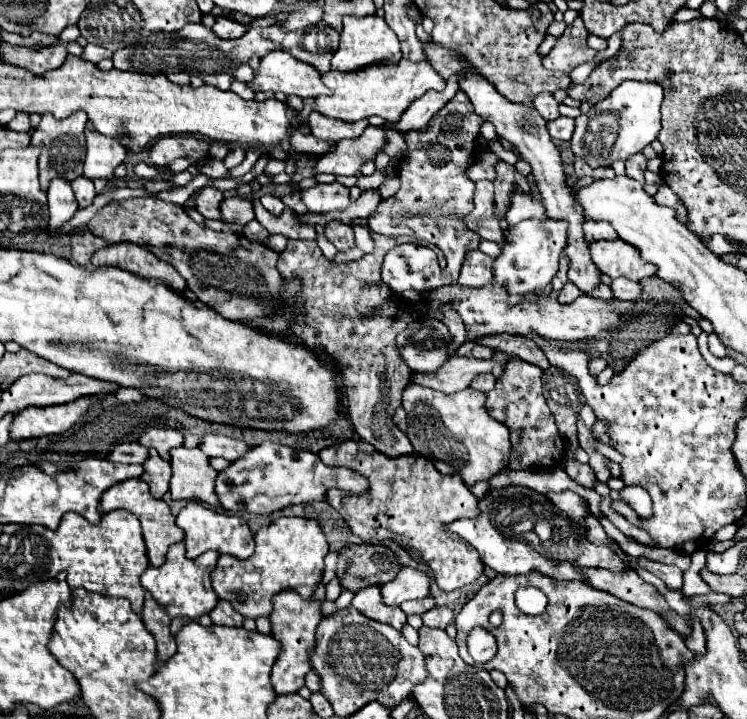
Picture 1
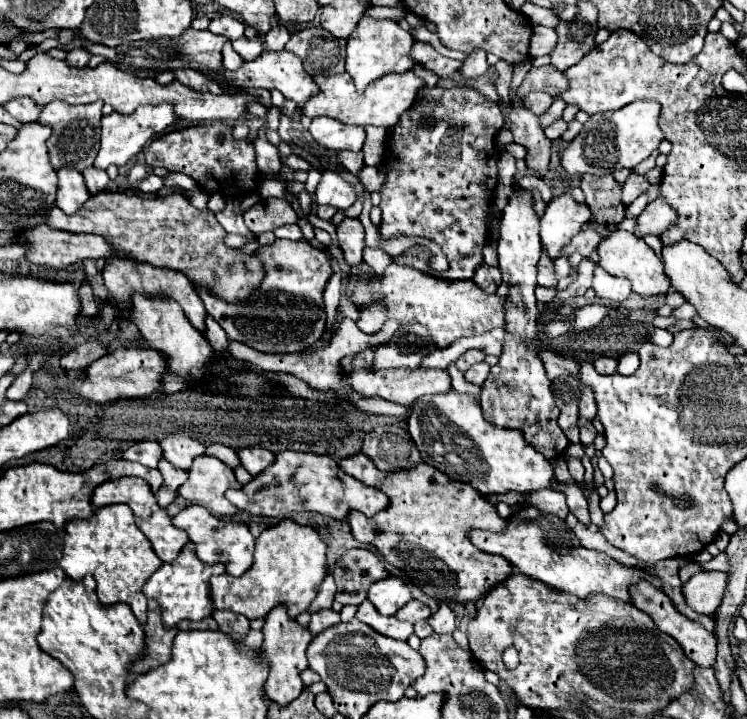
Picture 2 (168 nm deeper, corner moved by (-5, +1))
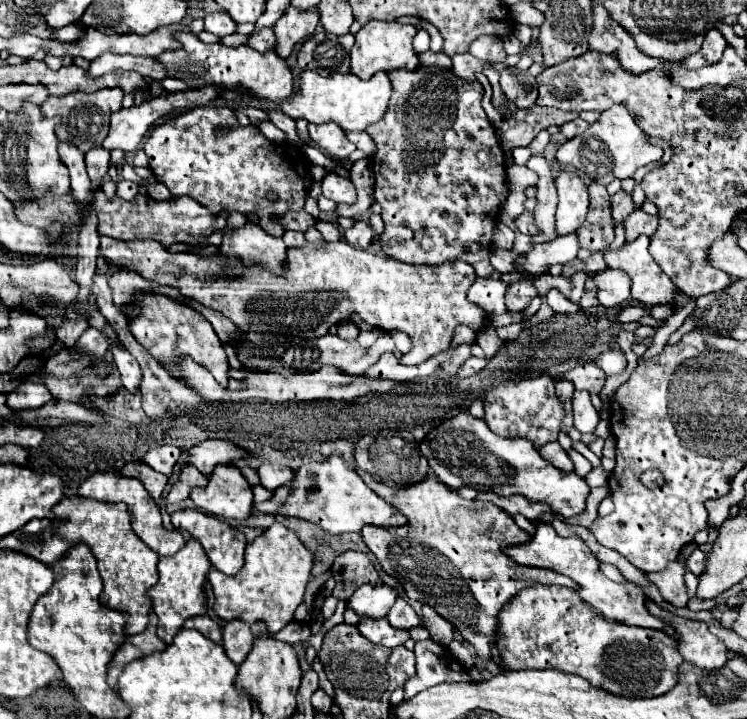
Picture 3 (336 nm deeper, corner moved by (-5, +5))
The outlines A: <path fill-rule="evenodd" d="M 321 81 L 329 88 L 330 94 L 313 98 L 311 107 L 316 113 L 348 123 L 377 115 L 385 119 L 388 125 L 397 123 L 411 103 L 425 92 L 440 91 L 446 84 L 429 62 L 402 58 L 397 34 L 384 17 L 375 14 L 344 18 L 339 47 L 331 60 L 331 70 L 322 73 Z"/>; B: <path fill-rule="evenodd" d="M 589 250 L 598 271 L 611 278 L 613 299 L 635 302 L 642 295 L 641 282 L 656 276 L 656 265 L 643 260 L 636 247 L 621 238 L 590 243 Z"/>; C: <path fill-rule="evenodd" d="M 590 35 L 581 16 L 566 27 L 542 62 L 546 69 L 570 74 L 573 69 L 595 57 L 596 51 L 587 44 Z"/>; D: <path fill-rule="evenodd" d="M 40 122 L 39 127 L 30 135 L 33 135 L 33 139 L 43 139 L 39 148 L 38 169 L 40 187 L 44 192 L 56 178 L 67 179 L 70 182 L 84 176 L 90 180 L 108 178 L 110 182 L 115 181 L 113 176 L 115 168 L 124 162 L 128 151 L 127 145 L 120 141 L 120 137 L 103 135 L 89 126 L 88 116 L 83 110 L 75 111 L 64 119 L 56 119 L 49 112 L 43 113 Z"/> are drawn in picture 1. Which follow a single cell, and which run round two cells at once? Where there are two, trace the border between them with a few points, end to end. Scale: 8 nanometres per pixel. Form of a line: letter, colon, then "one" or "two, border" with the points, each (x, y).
A: two, border (401, 57), (398, 63), (392, 64), (382, 61), (351, 73), (331, 70)
B: two, border (611, 280), (620, 276), (640, 282)
C: one
D: two, border (89, 126), (84, 132), (85, 155), (81, 168), (83, 175)

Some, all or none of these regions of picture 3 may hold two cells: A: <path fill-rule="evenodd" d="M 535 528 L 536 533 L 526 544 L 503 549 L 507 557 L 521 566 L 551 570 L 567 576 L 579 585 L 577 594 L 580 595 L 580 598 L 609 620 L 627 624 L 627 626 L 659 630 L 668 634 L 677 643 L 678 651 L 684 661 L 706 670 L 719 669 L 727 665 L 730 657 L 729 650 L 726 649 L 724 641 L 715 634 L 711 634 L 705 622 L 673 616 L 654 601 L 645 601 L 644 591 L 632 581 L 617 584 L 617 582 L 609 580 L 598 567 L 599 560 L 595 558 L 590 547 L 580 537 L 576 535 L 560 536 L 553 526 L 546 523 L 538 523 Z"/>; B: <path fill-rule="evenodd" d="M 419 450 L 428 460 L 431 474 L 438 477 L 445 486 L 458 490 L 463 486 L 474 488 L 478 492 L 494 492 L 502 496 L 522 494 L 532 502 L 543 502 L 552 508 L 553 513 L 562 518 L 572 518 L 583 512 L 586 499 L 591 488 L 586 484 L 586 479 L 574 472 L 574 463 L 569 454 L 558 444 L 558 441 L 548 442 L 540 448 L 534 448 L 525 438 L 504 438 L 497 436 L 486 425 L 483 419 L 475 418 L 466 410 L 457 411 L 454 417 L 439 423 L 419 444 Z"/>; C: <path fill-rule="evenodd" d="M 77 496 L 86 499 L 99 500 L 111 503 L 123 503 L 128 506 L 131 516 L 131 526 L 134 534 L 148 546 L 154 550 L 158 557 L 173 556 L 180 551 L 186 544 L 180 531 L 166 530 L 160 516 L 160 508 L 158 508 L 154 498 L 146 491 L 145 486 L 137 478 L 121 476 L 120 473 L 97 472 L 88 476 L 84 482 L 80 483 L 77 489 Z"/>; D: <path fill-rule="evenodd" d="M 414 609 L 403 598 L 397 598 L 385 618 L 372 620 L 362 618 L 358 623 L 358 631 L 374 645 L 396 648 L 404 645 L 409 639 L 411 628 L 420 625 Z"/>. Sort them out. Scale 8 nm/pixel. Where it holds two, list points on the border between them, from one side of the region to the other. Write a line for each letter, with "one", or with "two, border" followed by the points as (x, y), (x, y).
A: two, border (645, 601), (647, 609), (652, 614), (661, 618), (675, 631), (678, 635), (677, 642)
B: two, border (537, 448), (540, 455), (555, 467), (567, 472), (573, 471)
C: one
D: two, border (386, 617), (385, 619), (393, 627), (408, 631)

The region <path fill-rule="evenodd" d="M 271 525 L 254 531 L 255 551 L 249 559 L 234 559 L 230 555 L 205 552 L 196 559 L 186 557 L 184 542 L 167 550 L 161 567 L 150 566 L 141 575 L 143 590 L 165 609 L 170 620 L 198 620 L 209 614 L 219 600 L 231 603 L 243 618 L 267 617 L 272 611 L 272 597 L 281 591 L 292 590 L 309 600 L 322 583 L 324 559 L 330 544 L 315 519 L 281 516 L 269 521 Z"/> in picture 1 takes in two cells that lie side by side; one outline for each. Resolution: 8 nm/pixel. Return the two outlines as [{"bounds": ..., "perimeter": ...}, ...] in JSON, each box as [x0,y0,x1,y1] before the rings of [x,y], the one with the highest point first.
[{"bounds":[211,516,330,619],"perimeter":[[[281,516],[279,519],[269,521],[271,525],[261,527],[254,531],[255,551],[249,559],[234,559],[230,555],[218,557],[217,566],[211,572],[213,590],[219,600],[231,603],[243,618],[258,619],[267,617],[272,611],[272,597],[281,591],[292,590],[298,593],[302,599],[309,600],[322,583],[324,575],[324,559],[330,552],[330,544],[322,527],[315,519],[302,517]]]},{"bounds":[141,542,219,620],"perimeter":[[[184,542],[177,543],[167,550],[165,563],[161,567],[150,566],[141,575],[143,590],[165,609],[170,620],[176,618],[198,620],[209,614],[219,601],[211,581],[211,572],[217,566],[219,556],[216,551],[209,551],[196,559],[189,559],[186,557]]]}]

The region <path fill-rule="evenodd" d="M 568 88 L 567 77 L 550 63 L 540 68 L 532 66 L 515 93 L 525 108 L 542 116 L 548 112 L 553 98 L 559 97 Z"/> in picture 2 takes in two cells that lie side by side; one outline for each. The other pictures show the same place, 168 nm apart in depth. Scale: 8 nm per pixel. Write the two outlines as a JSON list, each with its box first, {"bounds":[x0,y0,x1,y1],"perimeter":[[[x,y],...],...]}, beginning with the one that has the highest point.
[{"bounds":[515,63,569,99],"perimeter":[[[550,63],[540,68],[532,66],[526,74],[526,78],[516,88],[515,93],[520,99],[534,91],[550,94],[555,98],[559,97],[568,88],[569,81],[567,81],[567,77]]]},{"bounds":[521,91,553,116],"perimeter":[[[534,91],[530,94],[526,94],[526,96],[521,99],[521,102],[525,108],[532,110],[533,114],[542,116],[542,114],[548,112],[548,109],[552,105],[553,97],[550,96],[550,94]]]}]

